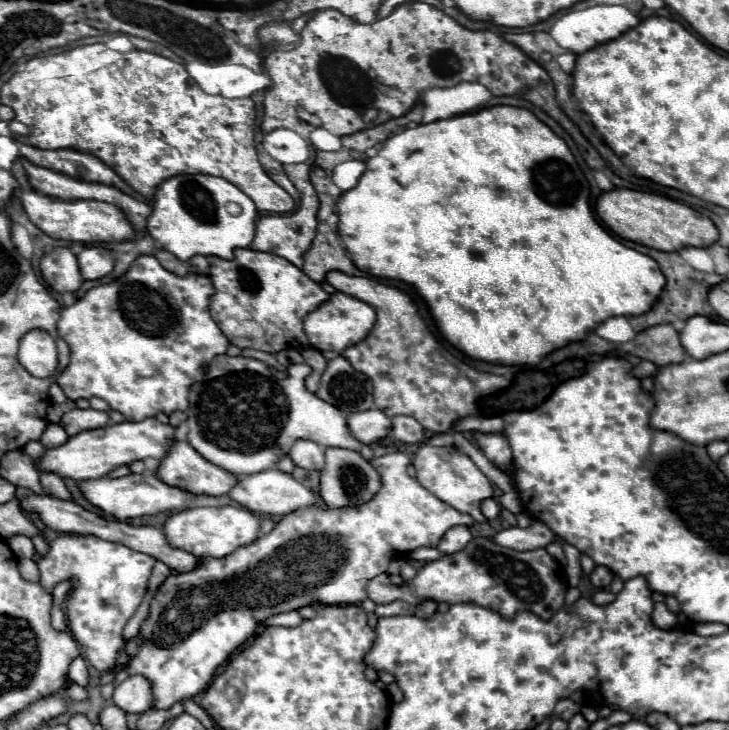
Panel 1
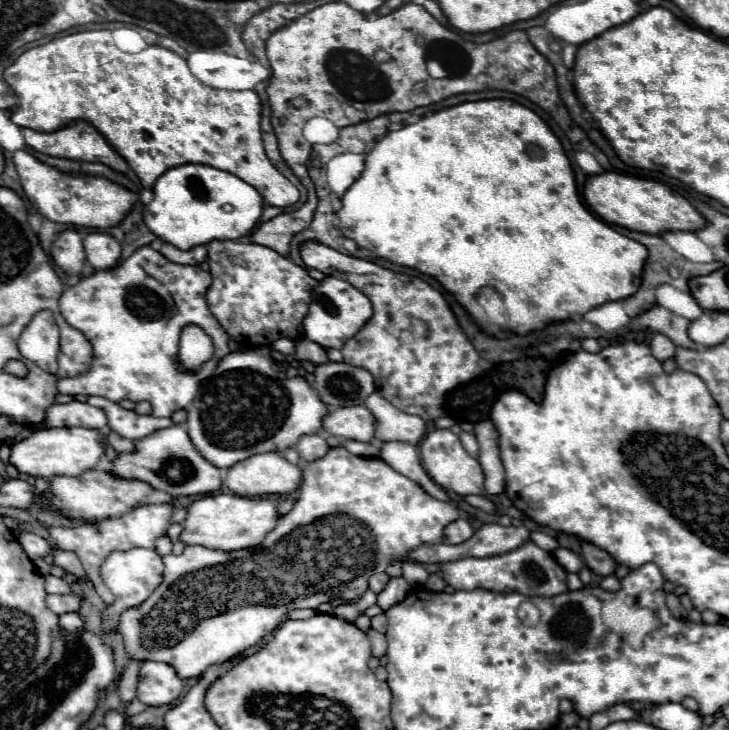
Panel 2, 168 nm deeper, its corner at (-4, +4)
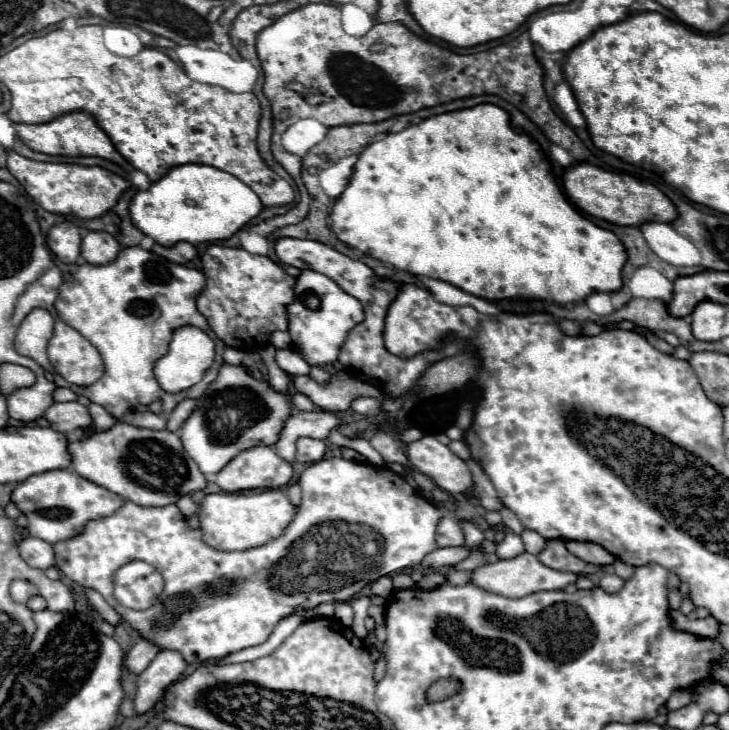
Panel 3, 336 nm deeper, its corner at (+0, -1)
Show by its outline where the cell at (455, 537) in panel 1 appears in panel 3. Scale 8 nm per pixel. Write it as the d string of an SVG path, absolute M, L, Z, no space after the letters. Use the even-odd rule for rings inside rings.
M442 517L440 525L438 525L438 547L458 547L464 545L464 533L458 525L456 519L452 517Z

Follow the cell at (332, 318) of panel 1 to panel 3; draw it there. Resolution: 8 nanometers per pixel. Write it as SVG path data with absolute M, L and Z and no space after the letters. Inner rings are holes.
M304 269L296 277L294 285L294 303L286 307L288 313L288 333L292 347L304 357L308 365L332 365L338 361L340 347L346 341L348 331L364 321L364 309L358 299L344 293L330 277Z

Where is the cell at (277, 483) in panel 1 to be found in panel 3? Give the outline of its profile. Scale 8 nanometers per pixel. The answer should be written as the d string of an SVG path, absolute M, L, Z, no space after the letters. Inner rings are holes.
M256 445L238 453L216 477L222 491L278 489L292 479L292 465L276 455L270 445Z

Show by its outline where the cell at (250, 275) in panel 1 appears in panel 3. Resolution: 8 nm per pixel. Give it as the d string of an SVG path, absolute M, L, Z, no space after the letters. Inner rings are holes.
M208 245L204 253L206 287L198 295L198 311L206 317L210 329L230 347L262 349L274 331L288 329L286 305L294 301L296 279L262 255L252 255L244 249Z

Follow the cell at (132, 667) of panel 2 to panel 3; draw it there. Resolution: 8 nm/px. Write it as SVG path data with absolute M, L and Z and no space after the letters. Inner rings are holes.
M140 639L126 655L126 667L132 671L132 673L142 673L146 669L146 665L150 665L150 661L156 657L158 653L158 645L146 641L146 639Z

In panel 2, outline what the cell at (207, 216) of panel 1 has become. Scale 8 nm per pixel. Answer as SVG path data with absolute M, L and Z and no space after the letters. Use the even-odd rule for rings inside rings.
M182 164L156 180L154 200L146 208L144 222L160 240L190 250L212 240L240 240L246 236L256 226L264 200L250 184L230 172L204 164Z

